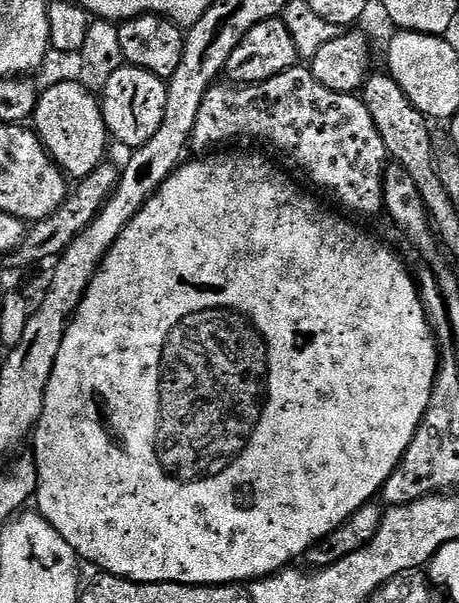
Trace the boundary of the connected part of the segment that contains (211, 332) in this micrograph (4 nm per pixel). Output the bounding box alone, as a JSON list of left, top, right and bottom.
[33,152,441,586]

